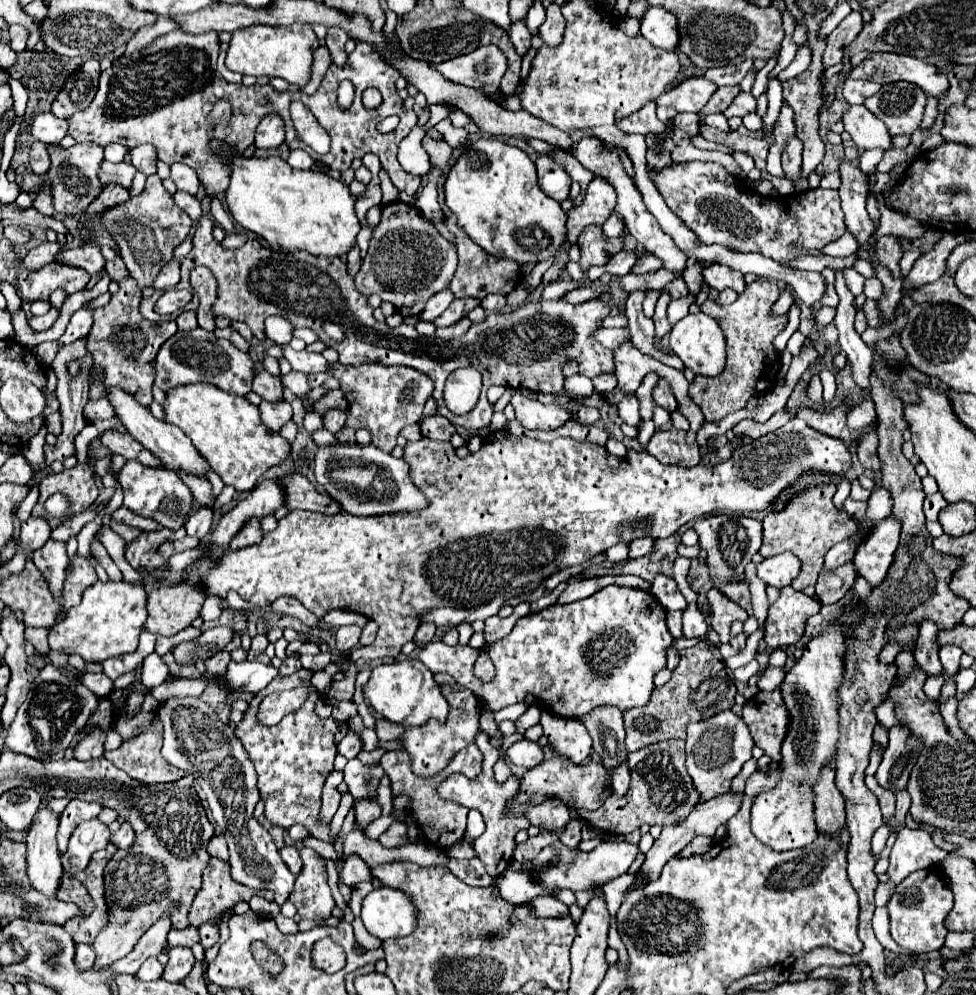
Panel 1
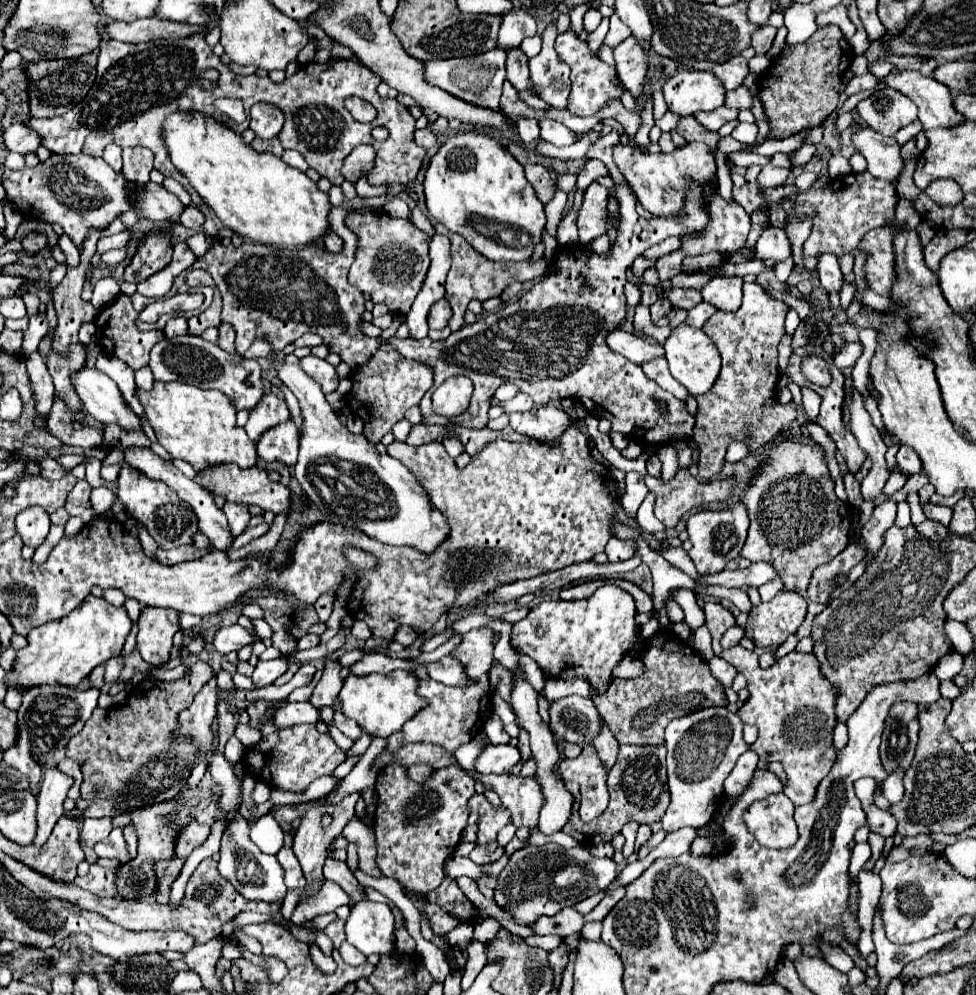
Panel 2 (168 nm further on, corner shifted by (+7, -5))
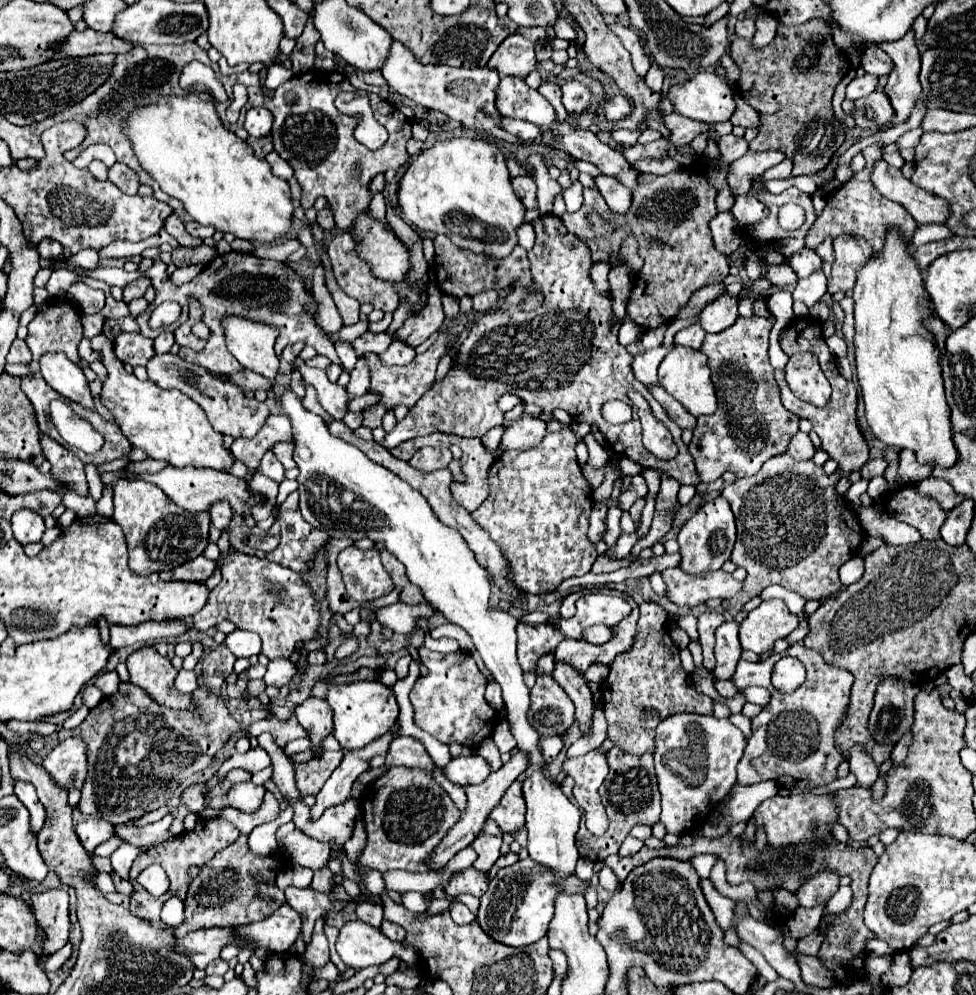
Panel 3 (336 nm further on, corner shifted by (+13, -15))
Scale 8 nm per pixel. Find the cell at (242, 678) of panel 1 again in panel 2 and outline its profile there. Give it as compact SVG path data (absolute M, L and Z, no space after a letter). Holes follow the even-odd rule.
M277 658L277 660L269 660L269 662L259 662L255 666L255 672L251 676L255 688L273 684L279 676L283 676L287 672L287 660L285 658Z

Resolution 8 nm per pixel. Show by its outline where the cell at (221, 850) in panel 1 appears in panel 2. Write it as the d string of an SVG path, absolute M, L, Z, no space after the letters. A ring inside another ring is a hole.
M191 822L185 830L181 830L181 834L177 836L177 856L179 858L189 858L191 852L201 846L207 838L209 838L211 830L203 824L197 824L197 822Z

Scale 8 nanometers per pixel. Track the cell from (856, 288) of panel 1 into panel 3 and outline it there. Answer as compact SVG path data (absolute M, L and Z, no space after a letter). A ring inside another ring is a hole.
M803 248L803 250L795 252L793 256L789 256L789 266L793 268L793 272L799 278L807 278L813 270L821 268L821 258L813 250Z

